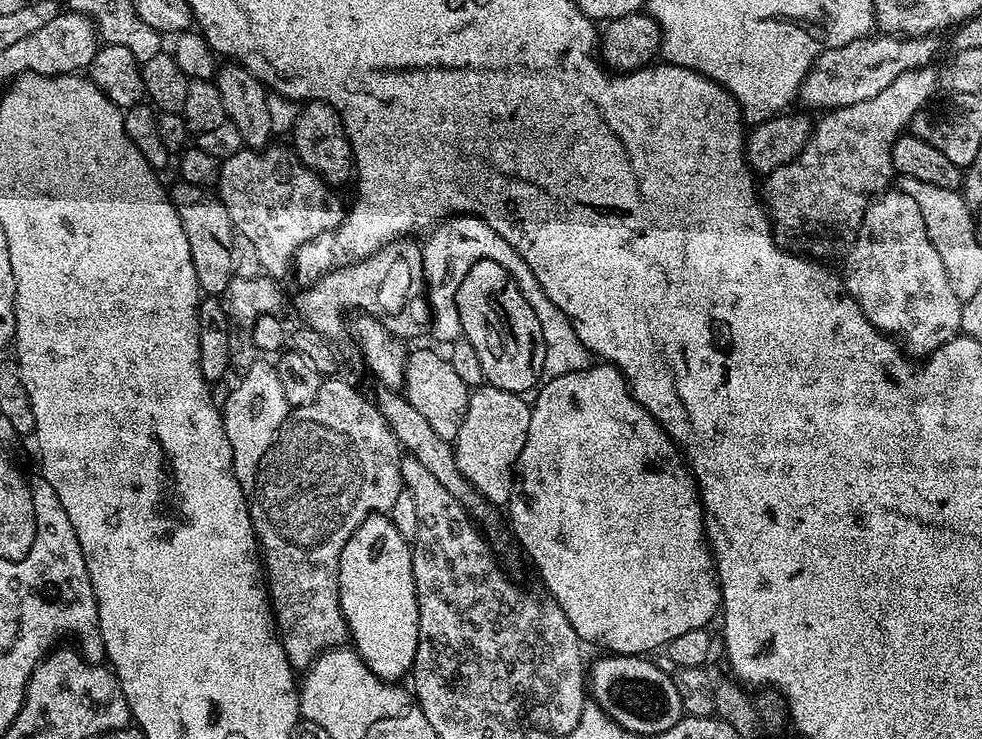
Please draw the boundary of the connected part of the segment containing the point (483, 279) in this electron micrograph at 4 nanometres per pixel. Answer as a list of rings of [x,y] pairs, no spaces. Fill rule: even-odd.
[[[495,258],[474,262],[474,266],[470,266],[470,270],[466,270],[466,274],[460,278],[456,305],[463,339],[468,340],[470,346],[474,346],[474,351],[478,354],[478,362],[482,362],[485,381],[493,388],[505,388],[519,393],[523,393],[524,388],[534,387],[536,379],[539,381],[544,375],[542,326],[530,302],[526,302],[526,298],[520,293],[520,287],[512,283],[512,273],[498,266]]]

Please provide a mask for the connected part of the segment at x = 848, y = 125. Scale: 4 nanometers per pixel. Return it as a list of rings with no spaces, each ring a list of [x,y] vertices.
[[[925,66],[922,68],[915,68],[906,74],[898,74],[898,78],[894,78],[894,82],[890,82],[890,86],[886,86],[884,90],[874,94],[872,98],[864,102],[854,102],[854,106],[846,106],[845,108],[831,109],[819,121],[815,121],[810,138],[806,142],[804,148],[796,158],[790,162],[786,162],[786,166],[778,166],[778,170],[774,170],[769,176],[763,177],[762,180],[762,203],[768,213],[768,219],[772,222],[772,236],[776,240],[776,245],[784,249],[785,252],[793,254],[807,254],[813,260],[821,262],[832,262],[835,256],[843,257],[848,249],[852,247],[853,242],[856,241],[858,230],[862,226],[862,218],[864,212],[868,208],[868,203],[874,197],[885,191],[889,187],[888,179],[893,179],[894,173],[892,171],[892,147],[894,142],[905,131],[906,126],[911,125],[912,116],[915,112],[921,111],[925,107],[924,104],[936,91],[940,88],[940,76],[935,72],[932,66]]]

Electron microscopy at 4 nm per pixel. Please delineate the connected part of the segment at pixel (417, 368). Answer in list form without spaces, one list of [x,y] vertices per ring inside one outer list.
[[[412,348],[408,354],[406,370],[404,371],[403,396],[408,399],[410,406],[430,422],[434,434],[438,438],[449,442],[455,441],[458,429],[462,427],[462,418],[466,418],[466,406],[470,389],[462,378],[454,371],[454,366],[450,366],[447,355],[435,352],[432,348]]]

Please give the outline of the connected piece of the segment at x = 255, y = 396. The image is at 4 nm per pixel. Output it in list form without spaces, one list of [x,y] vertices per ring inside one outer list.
[[[258,362],[243,369],[240,381],[235,381],[230,398],[222,406],[224,433],[230,438],[230,450],[234,462],[234,474],[246,490],[256,486],[256,476],[260,472],[260,463],[268,453],[268,447],[274,442],[282,422],[287,418],[290,406],[286,402],[286,393],[282,390],[282,381],[278,379],[275,367],[271,363]]]

